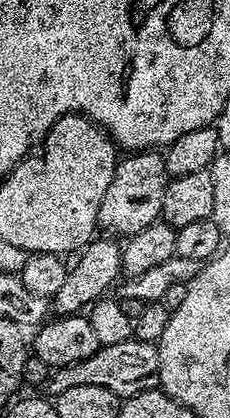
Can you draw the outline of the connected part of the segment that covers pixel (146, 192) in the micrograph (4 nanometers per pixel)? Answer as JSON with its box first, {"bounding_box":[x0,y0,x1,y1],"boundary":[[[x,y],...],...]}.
{"bounding_box":[98,151,166,239],"boundary":[[[133,151],[122,156],[115,167],[115,175],[111,175],[111,187],[107,187],[103,203],[99,203],[98,226],[117,239],[128,239],[143,231],[143,227],[161,216],[166,184],[165,158],[160,152]]]}

